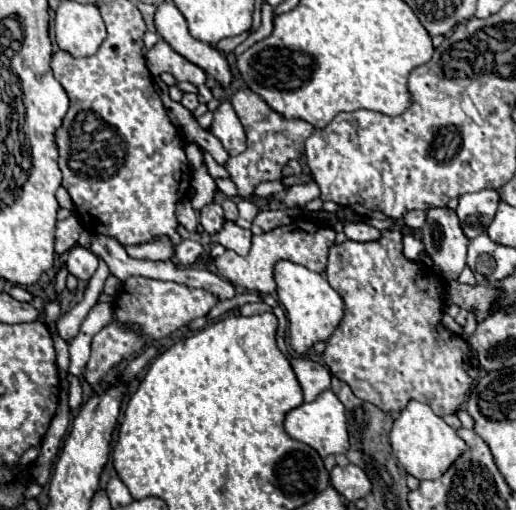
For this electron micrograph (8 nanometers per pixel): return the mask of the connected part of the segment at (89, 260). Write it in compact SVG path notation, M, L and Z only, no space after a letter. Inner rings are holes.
M77 247L69 253L69 259L65 263L65 267L69 269L69 273L73 273L77 279L83 279L83 281L89 281L95 273L99 265L99 259L97 255L93 255L89 249L85 247Z

